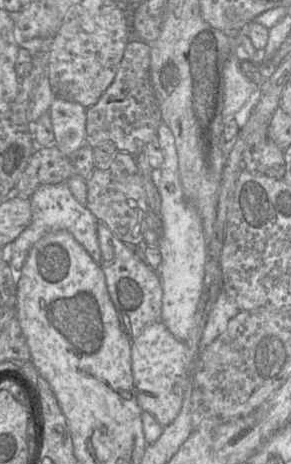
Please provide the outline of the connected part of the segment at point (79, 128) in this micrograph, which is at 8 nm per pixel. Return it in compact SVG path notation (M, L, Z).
M54 98L49 108L55 146L72 162L76 152L85 144L86 109L61 98Z

